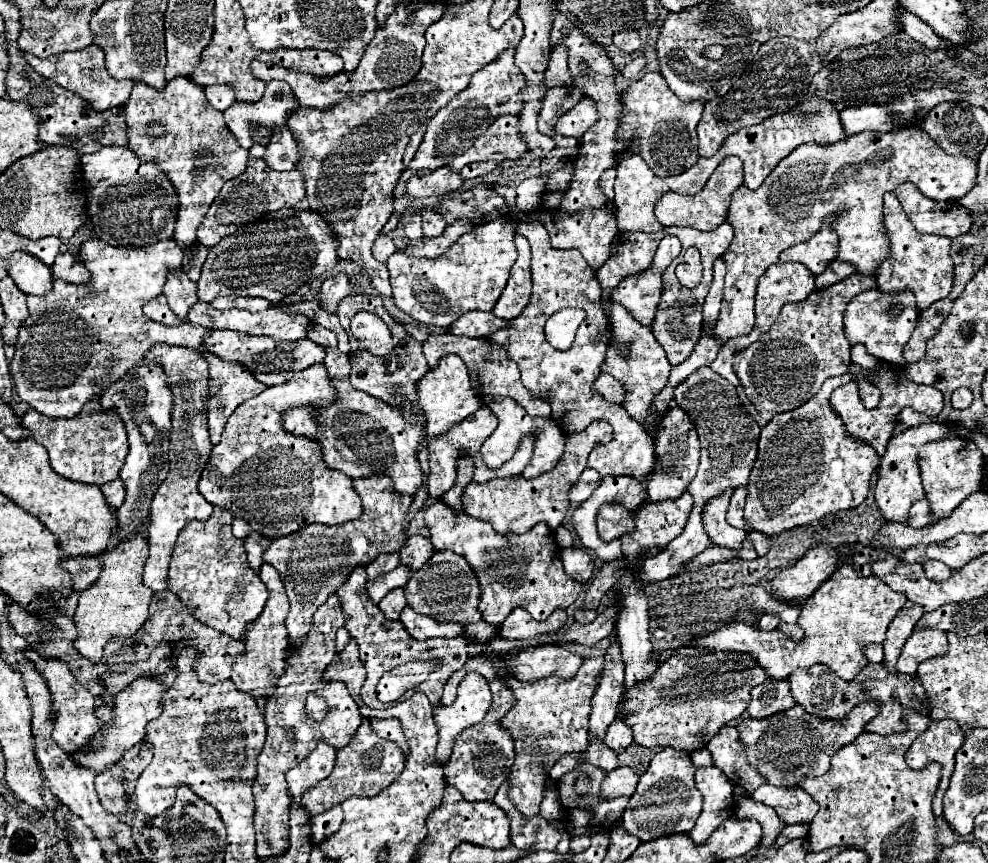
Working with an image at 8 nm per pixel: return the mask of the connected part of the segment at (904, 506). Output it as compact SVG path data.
M923 423L917 427L909 427L905 431L901 431L899 435L895 435L889 443L887 443L887 451L881 457L881 465L877 469L877 485L875 485L875 503L879 507L879 511L883 513L885 519L891 521L899 521L905 523L911 505L917 499L925 497L925 489L921 483L921 471L919 471L919 449L925 443L933 443L933 441L941 441L945 437L953 437L953 429L945 423Z

